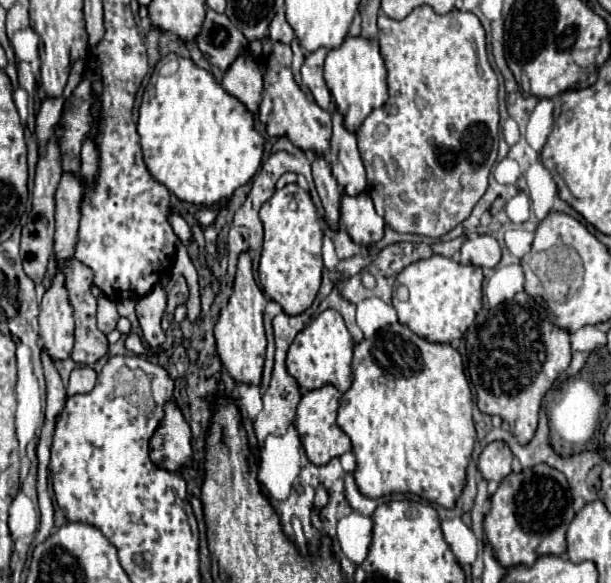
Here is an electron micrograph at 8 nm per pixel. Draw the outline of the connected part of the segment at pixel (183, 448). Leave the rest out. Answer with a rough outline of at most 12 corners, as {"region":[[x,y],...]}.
{"region":[[173,402],[149,448],[153,464],[191,462],[191,430]]}

